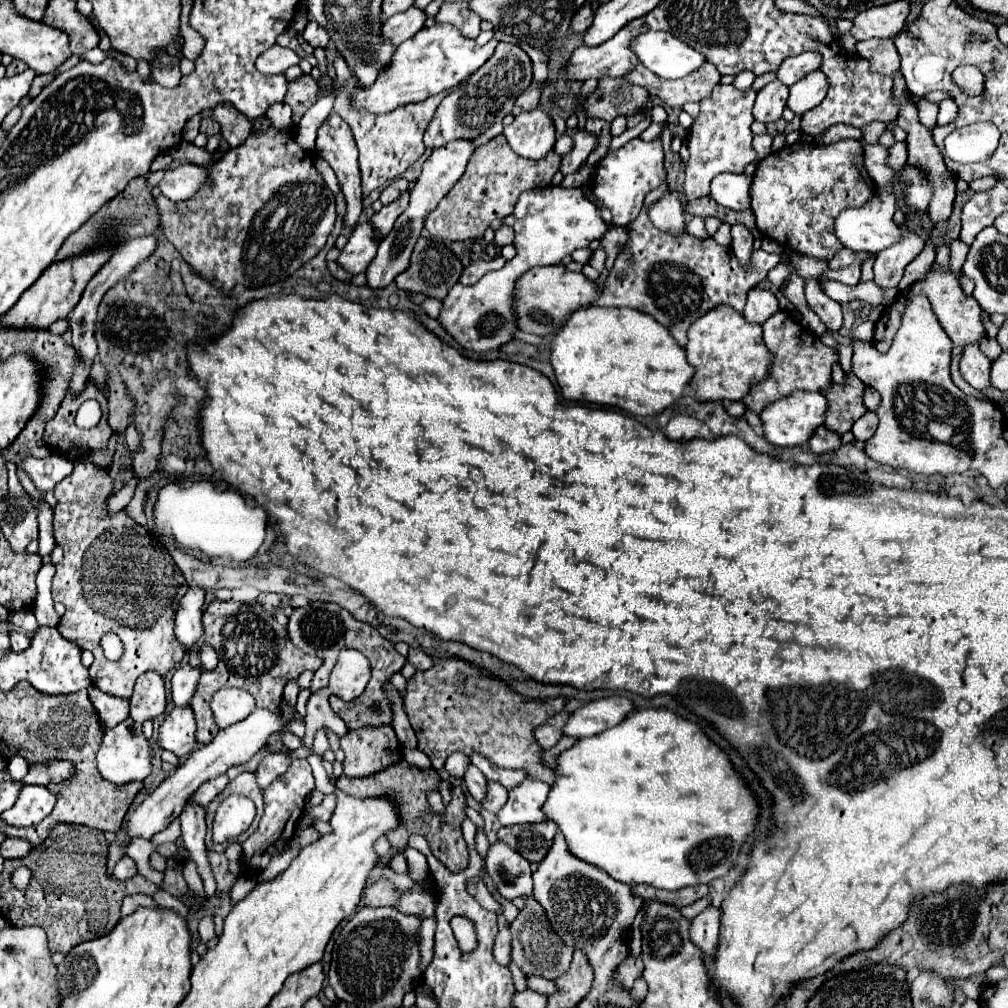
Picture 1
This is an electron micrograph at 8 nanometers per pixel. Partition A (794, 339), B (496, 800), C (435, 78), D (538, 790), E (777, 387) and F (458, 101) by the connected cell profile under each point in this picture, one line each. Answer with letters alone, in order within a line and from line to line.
A E
B
C
D
F

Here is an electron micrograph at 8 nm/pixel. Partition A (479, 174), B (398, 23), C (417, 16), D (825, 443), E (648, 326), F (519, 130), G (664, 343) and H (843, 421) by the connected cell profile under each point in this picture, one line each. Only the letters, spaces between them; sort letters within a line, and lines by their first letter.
A
B C
D
E G
F
H

